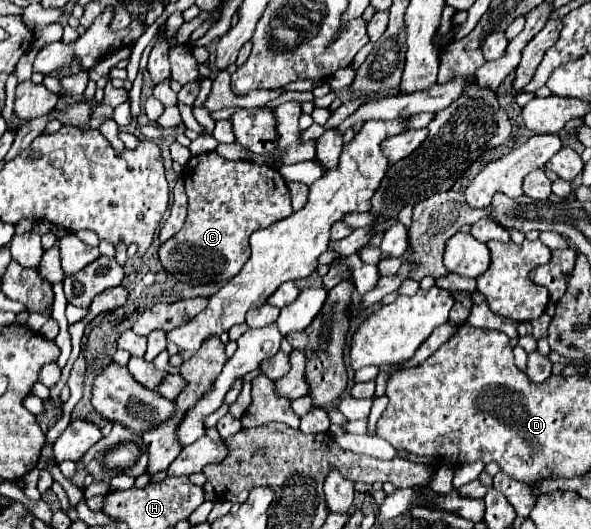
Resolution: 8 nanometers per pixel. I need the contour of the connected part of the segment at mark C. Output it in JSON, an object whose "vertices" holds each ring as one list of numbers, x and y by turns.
{"vertices":[[214,151,202,153,186,163,184,183,188,195,186,223,158,251,164,269,184,283,200,285,232,279,250,257,250,233,292,213,286,181,268,165,228,161]]}

